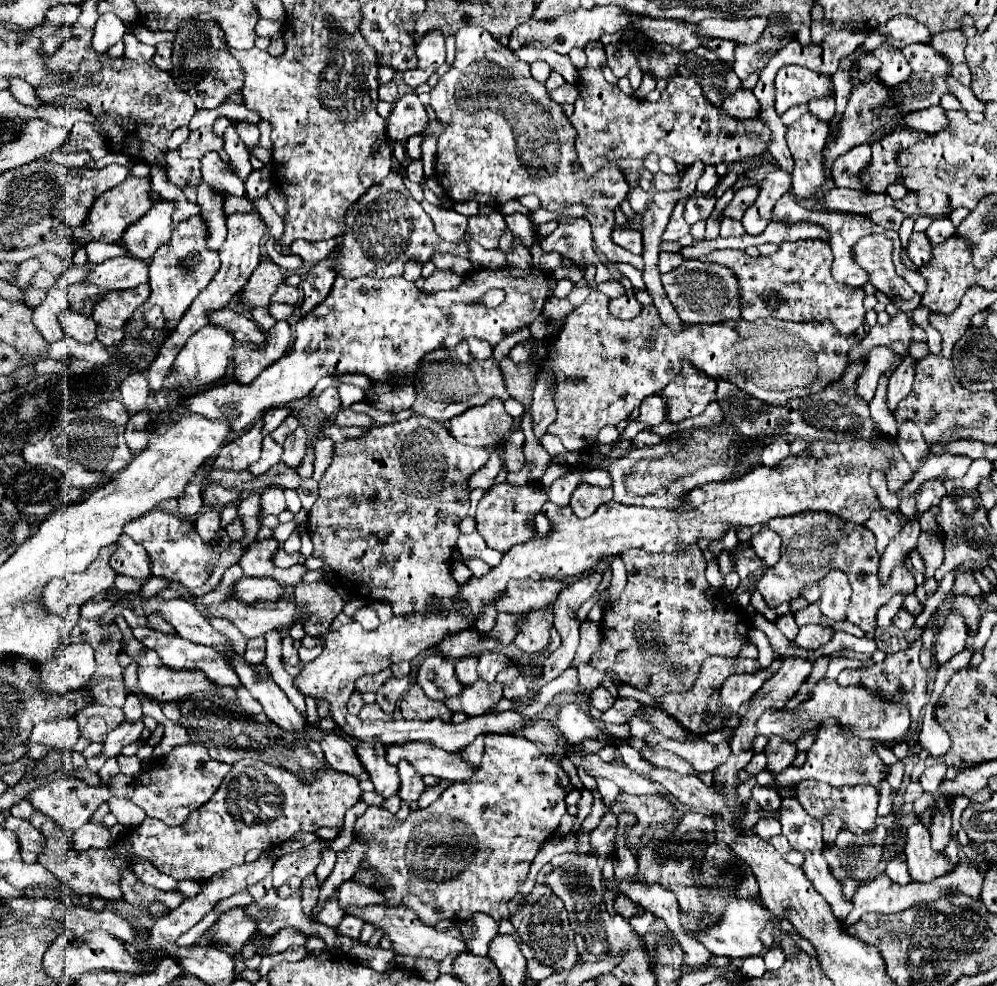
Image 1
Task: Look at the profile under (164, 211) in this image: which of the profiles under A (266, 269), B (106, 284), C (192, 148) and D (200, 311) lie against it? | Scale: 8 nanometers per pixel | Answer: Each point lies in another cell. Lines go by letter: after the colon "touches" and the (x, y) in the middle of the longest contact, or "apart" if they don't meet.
A: apart
B: touches (140, 259)
C: apart
D: apart

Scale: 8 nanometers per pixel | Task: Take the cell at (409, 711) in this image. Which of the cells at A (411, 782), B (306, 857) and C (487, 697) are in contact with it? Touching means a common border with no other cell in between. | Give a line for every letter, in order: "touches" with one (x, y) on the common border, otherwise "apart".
A: apart
B: apart
C: touches (447, 706)

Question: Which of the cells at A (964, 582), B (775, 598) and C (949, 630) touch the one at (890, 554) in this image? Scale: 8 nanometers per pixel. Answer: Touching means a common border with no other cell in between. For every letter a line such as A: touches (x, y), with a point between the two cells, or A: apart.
A: apart
B: touches (892, 574)
C: apart

